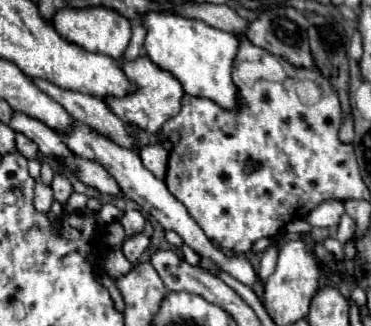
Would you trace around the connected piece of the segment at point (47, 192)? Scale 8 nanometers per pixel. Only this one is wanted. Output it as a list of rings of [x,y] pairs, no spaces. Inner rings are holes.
[[[41,178],[35,180],[35,206],[37,210],[49,210],[53,204],[53,188],[51,184],[41,182]]]

